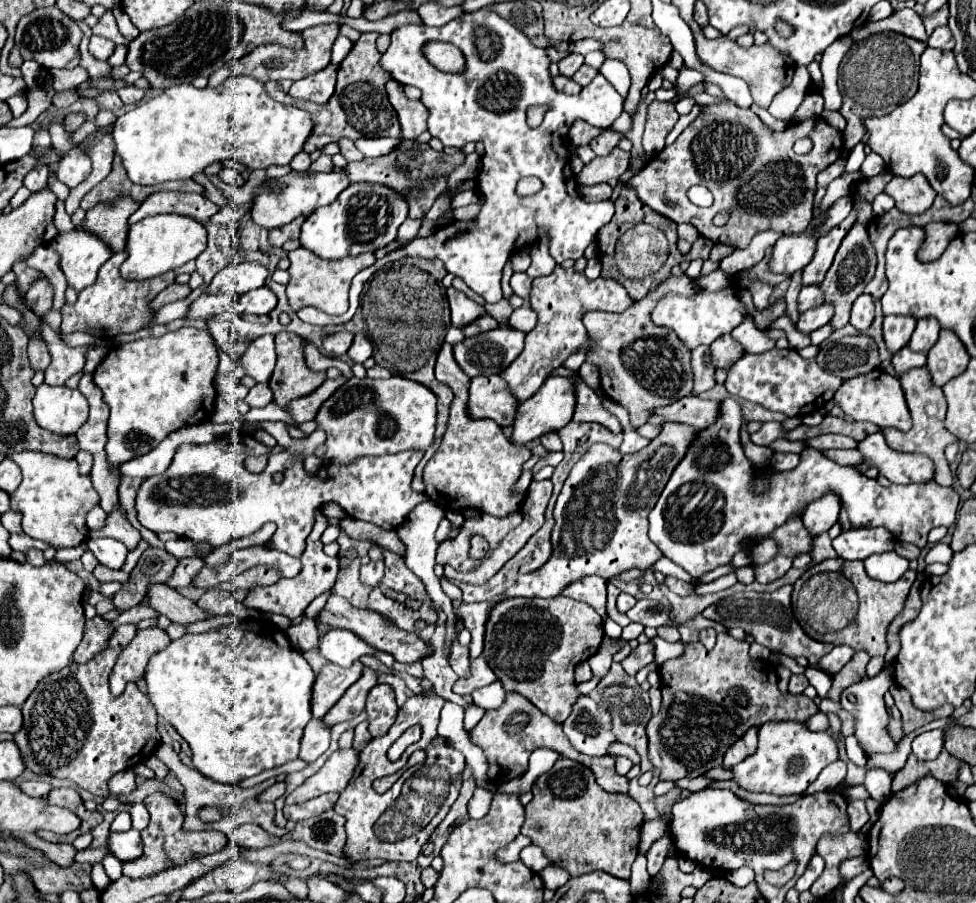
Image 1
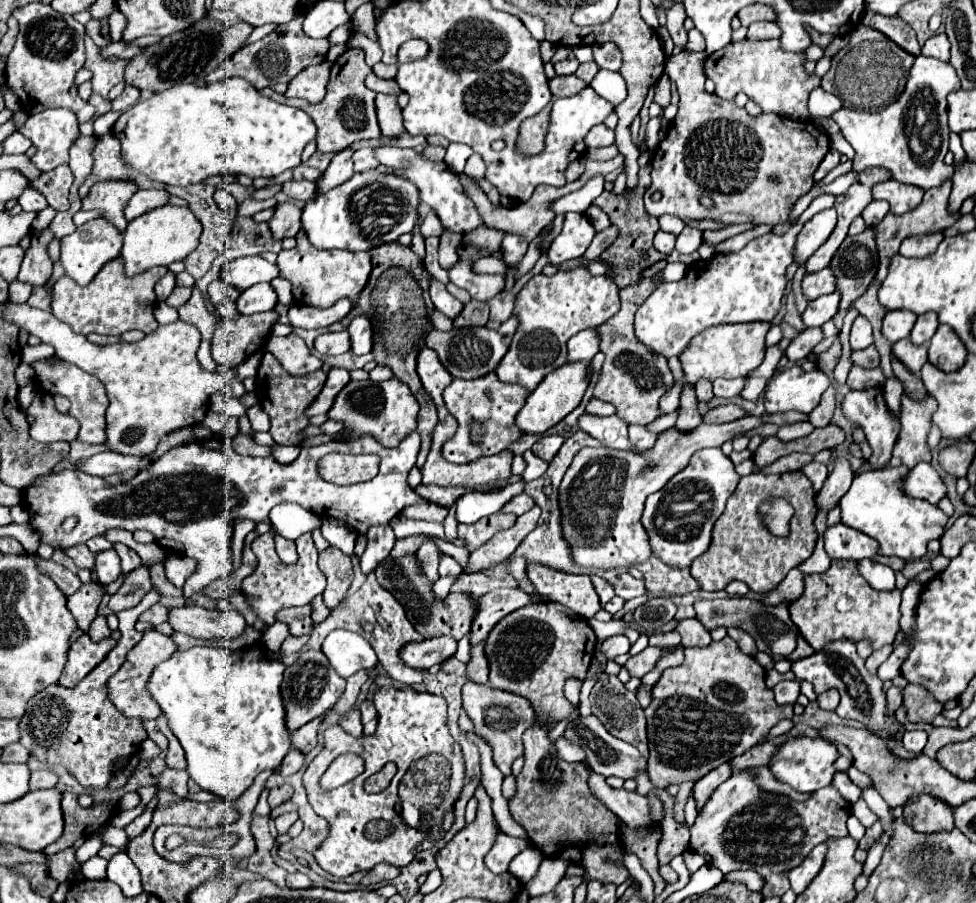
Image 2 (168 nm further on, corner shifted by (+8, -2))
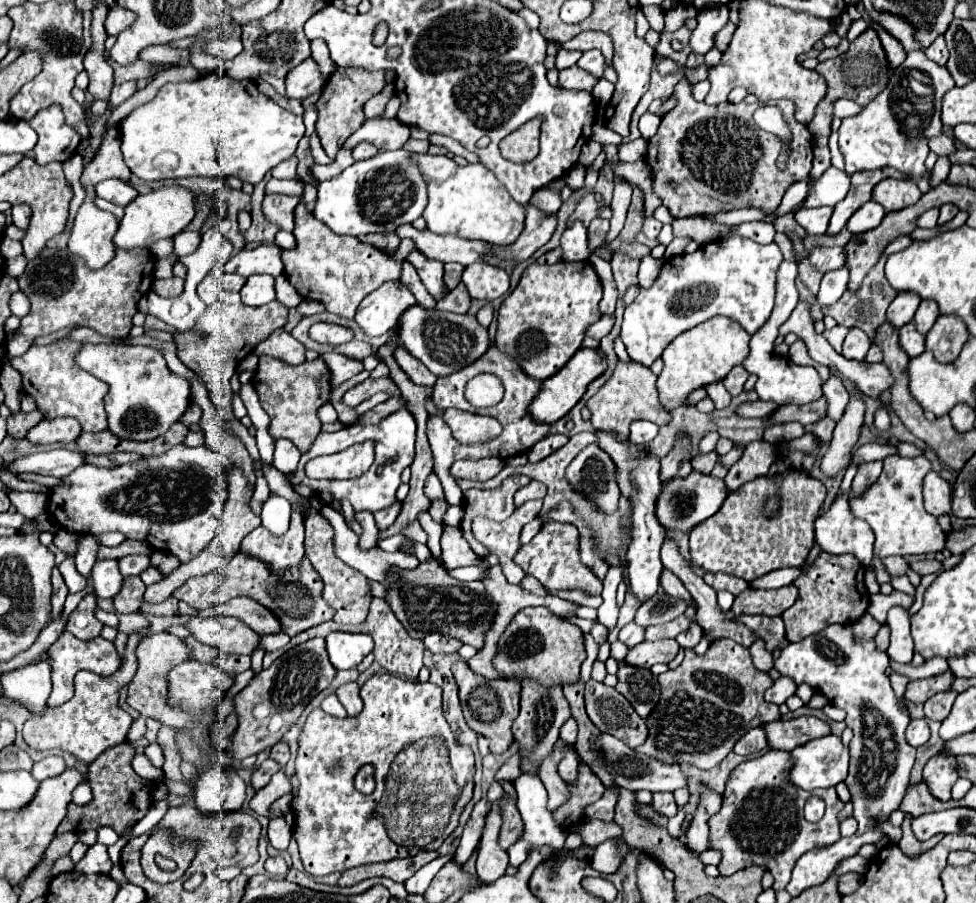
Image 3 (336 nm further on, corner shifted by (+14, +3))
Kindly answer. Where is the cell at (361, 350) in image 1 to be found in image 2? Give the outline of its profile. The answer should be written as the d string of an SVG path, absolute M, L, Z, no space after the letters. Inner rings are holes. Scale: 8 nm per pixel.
M366 315L354 317L354 321L348 327L350 339L352 339L352 353L354 355L366 355L372 351L372 323Z

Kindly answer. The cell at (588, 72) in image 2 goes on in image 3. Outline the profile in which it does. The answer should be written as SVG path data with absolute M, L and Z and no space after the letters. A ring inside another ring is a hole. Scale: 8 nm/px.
M588 50L588 52L582 54L582 58L578 60L576 66L590 72L596 78L600 78L602 70L604 70L604 56L602 56L600 50Z

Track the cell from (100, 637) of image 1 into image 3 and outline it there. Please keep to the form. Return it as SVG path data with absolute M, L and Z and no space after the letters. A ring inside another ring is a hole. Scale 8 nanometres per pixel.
M66 632L64 636L60 636L54 646L50 646L50 656L52 656L52 692L50 692L50 698L48 698L48 704L50 706L60 706L64 704L66 700L72 698L72 688L74 688L74 676L76 672L80 670L92 670L96 674L102 674L102 676L108 676L112 672L116 672L118 664L120 664L120 658L118 658L118 652L116 652L116 646L114 642L110 640L104 640L104 638L94 638L94 640L78 640L74 634Z

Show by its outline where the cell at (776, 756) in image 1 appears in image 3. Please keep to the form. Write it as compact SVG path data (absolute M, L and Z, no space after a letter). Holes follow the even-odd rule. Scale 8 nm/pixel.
M834 734L794 748L790 758L794 762L788 770L790 782L804 790L836 786L848 772L848 748Z

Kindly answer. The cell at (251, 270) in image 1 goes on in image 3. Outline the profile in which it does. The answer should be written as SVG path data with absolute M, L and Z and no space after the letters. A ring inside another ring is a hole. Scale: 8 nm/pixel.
M258 246L254 250L246 250L246 248L240 250L224 264L224 270L232 274L240 274L244 278L252 274L278 276L282 274L284 264L282 264L278 246Z

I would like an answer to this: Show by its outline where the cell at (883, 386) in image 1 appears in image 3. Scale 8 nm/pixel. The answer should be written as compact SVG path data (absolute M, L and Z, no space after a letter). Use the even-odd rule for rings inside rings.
M876 460L876 462L864 462L864 464L858 464L858 472L854 476L854 482L852 482L852 494L862 494L882 472L882 460Z

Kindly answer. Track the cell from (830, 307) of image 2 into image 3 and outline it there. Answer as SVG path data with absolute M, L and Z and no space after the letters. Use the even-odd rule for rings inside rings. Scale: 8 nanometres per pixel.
M842 266L840 270L828 272L828 274L822 278L820 290L818 290L818 294L816 294L816 302L818 302L822 308L836 304L838 298L846 292L846 284L848 284L848 268L846 268L846 266Z

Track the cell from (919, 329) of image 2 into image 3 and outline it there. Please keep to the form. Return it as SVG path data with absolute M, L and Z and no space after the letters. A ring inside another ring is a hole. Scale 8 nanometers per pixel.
M922 300L920 306L918 306L918 310L916 310L916 316L914 316L916 330L920 334L926 334L934 326L934 322L936 322L938 316L940 316L938 304L934 304L934 300Z

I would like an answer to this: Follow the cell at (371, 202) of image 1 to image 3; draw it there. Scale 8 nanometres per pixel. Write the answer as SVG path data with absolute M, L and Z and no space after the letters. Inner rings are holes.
M378 152L376 156L354 162L334 180L318 184L318 198L312 214L334 234L362 236L374 232L394 232L400 224L412 224L426 208L426 184L410 164L410 152Z

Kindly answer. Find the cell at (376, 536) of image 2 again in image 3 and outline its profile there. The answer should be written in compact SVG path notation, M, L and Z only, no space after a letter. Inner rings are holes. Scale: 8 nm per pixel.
M398 502L392 504L392 506L386 508L386 510L378 510L378 512L374 512L374 520L376 520L378 530L382 532L382 530L386 530L388 526L392 526L398 514L400 514L400 504L398 504Z

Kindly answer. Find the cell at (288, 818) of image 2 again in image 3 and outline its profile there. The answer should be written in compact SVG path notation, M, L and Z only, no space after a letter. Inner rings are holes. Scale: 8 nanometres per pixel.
M272 818L270 824L268 824L268 840L274 848L278 850L286 850L288 848L288 842L290 842L290 836L292 836L292 828L284 822L284 818Z

